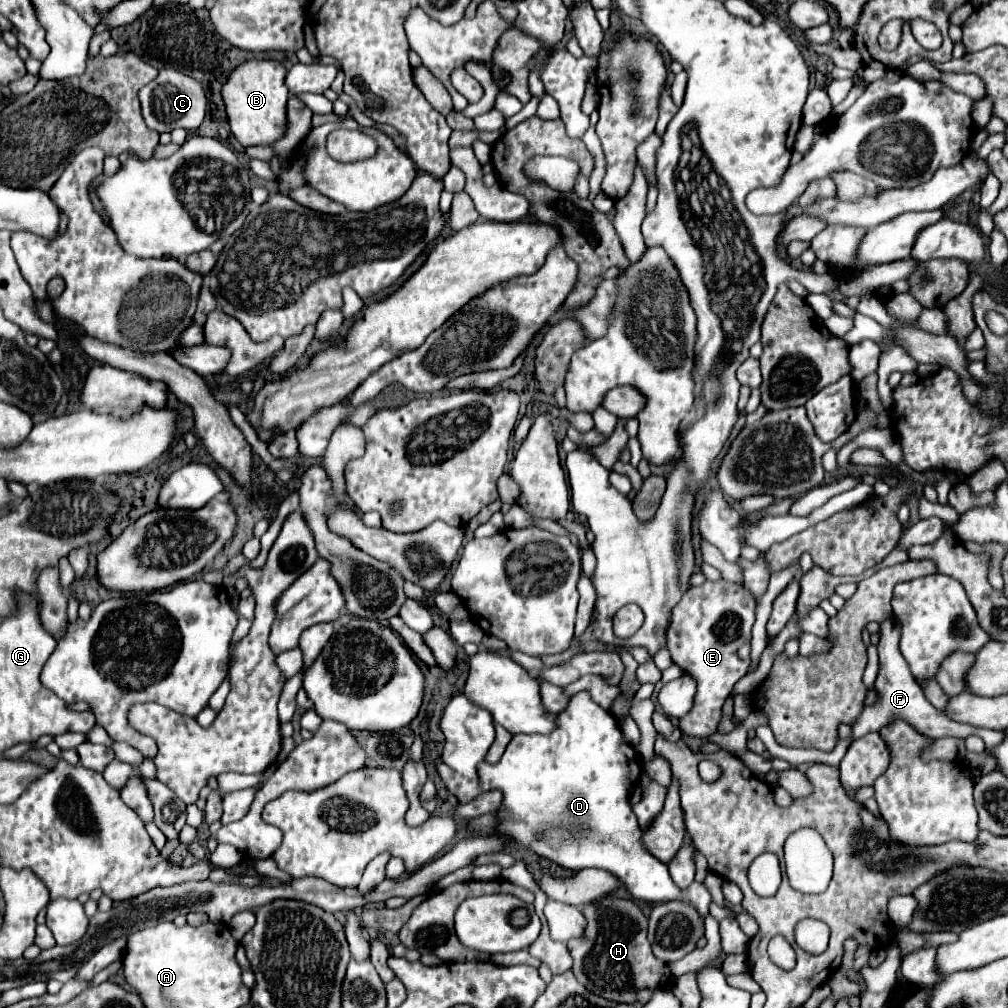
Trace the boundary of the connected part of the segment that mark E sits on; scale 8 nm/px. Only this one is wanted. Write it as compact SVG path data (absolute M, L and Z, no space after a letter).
M705 580L701 586L689 588L687 594L679 600L673 610L673 620L667 630L667 648L671 652L671 660L697 682L695 706L687 712L687 716L679 718L679 730L689 736L709 738L717 732L717 724L721 720L721 706L725 698L731 694L733 684L747 674L749 670L749 644L751 644L751 626L755 622L755 598L739 584L727 580Z

